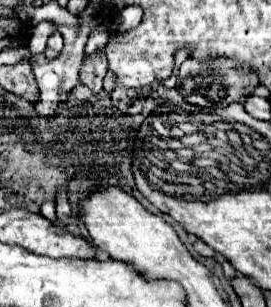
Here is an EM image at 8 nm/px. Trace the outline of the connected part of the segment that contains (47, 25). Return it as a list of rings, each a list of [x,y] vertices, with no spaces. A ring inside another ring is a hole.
[[[42,21],[40,25],[34,27],[32,35],[30,35],[30,43],[28,43],[28,49],[32,55],[40,55],[44,53],[46,49],[46,39],[56,31],[56,25],[50,23],[50,21]]]

